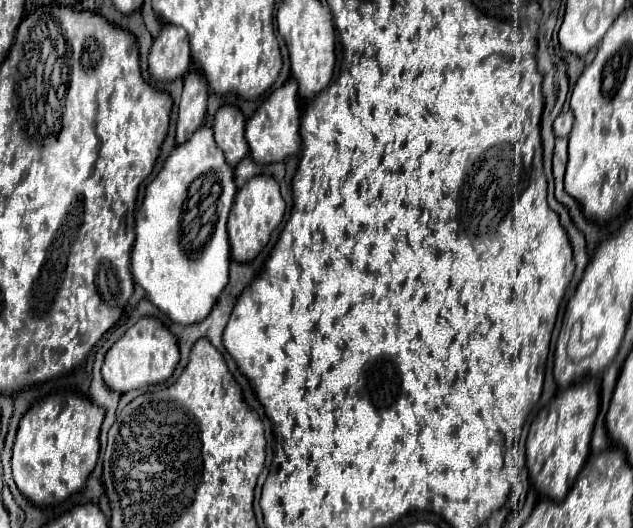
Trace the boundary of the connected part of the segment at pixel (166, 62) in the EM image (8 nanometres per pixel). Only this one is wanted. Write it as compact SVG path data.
M163 25L149 53L149 73L157 81L175 81L189 69L189 37L185 29Z

